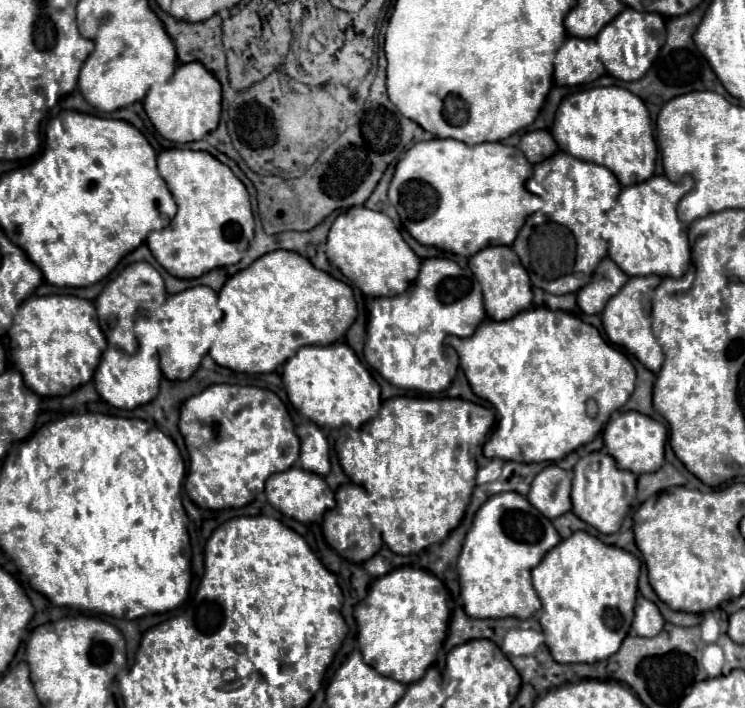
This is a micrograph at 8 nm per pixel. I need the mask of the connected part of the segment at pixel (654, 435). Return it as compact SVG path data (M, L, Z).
M622 411L614 419L608 421L604 429L604 445L608 455L616 461L616 465L624 471L632 471L634 475L642 473L654 473L664 463L664 445L666 445L668 431L662 423L654 421L648 415L642 415L638 411Z

